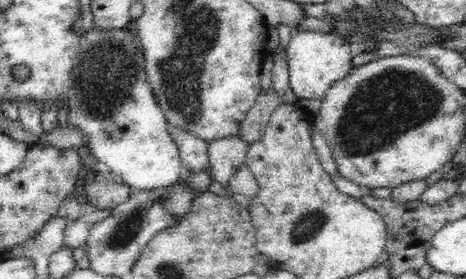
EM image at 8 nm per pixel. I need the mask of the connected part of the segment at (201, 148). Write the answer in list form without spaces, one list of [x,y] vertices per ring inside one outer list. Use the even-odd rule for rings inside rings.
[[[170,127],[170,134],[177,144],[182,167],[186,172],[198,172],[208,167],[208,143],[180,127]]]

